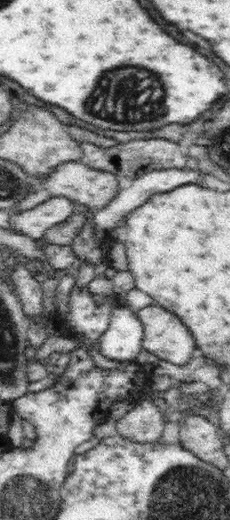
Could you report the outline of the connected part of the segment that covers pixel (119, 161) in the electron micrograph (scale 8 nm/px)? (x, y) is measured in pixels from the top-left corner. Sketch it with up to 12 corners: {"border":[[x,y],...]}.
{"border":[[130,140],[112,147],[81,143],[84,163],[136,180],[183,170],[175,142]]}

